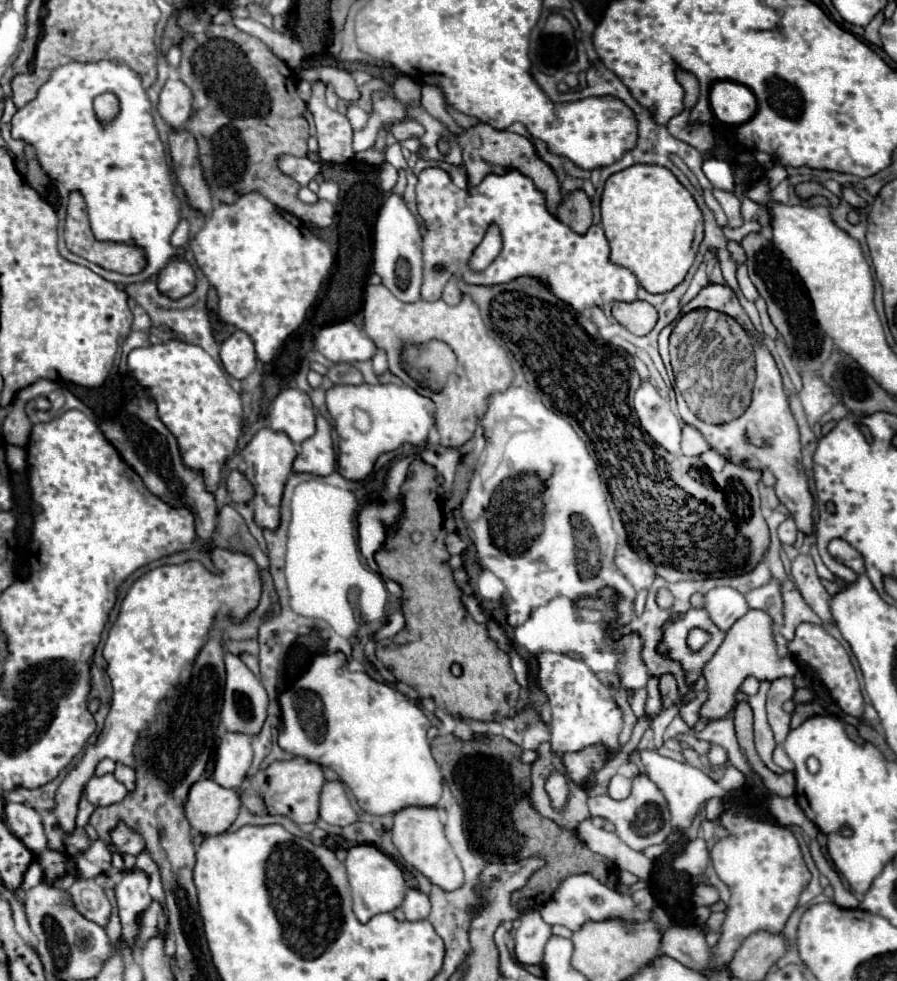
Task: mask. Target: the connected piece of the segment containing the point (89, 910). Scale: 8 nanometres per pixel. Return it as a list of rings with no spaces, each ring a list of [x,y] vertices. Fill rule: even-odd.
[[[77,878],[75,884],[69,890],[73,904],[77,908],[77,912],[81,912],[87,920],[105,926],[109,922],[109,914],[111,914],[111,904],[107,900],[107,896],[103,894],[103,888],[95,884],[95,880],[85,880],[85,878]]]

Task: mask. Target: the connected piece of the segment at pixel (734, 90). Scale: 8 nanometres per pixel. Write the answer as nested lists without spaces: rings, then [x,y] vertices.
[[[719,80],[711,86],[709,104],[711,104],[713,116],[725,126],[743,124],[757,110],[757,100],[753,92],[743,84],[737,84],[731,80]]]

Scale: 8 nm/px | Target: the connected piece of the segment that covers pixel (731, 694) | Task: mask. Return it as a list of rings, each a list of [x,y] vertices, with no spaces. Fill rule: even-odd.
[[[749,610],[729,628],[723,644],[703,668],[703,676],[707,680],[707,700],[699,710],[699,722],[695,724],[695,730],[697,732],[703,730],[711,720],[721,720],[729,714],[729,710],[733,710],[735,694],[739,692],[745,678],[755,676],[757,680],[775,680],[779,676],[793,678],[795,674],[797,674],[795,660],[791,656],[785,658],[777,656],[771,618],[763,610]]]

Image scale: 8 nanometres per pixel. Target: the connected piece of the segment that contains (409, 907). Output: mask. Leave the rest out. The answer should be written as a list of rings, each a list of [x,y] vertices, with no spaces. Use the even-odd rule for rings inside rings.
[[[409,888],[405,892],[401,908],[403,908],[407,920],[421,920],[421,918],[429,916],[431,902],[429,902],[429,896],[425,892],[421,892],[417,888]]]

